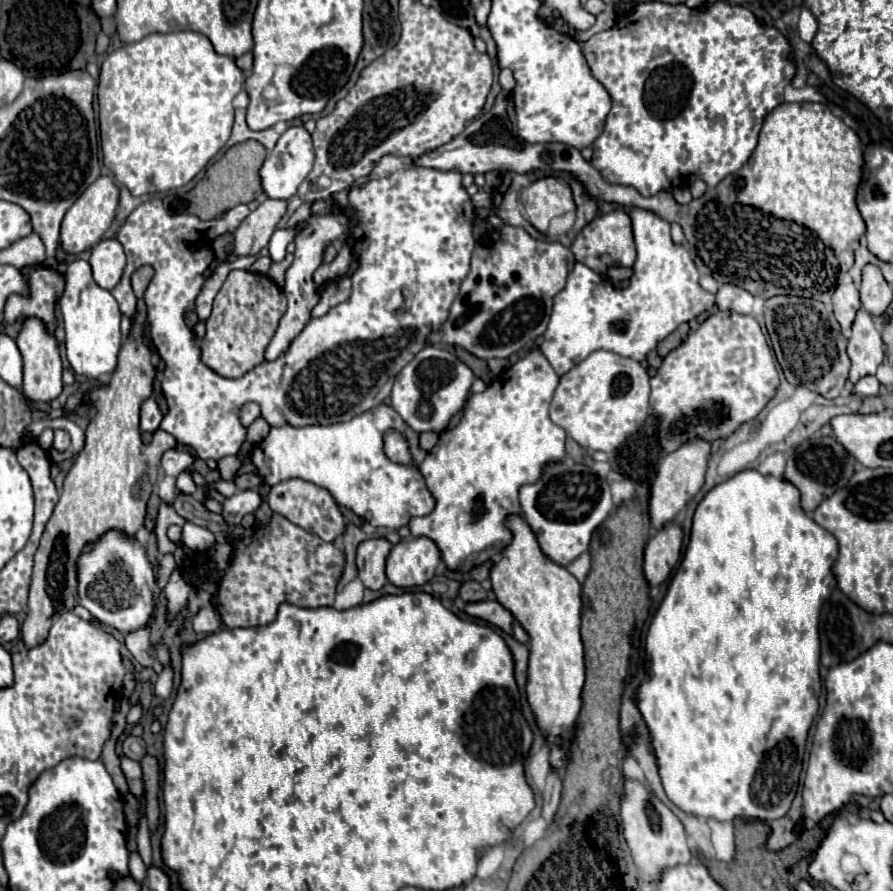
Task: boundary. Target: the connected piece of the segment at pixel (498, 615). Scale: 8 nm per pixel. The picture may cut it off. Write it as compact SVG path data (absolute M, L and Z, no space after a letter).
M477 601L477 603L467 603L465 605L465 613L477 619L483 619L495 627L499 627L505 633L511 633L513 639L517 639L519 643L527 643L529 635L525 633L525 629L517 623L517 619L505 609L501 607L499 601Z

